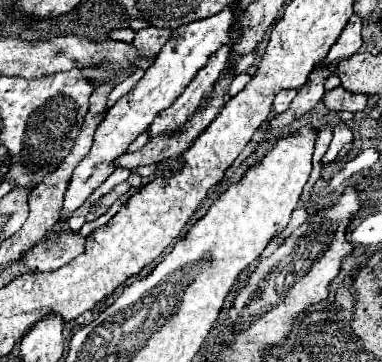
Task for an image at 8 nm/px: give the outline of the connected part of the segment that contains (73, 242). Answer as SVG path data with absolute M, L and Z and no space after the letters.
M62 232L58 240L54 242L40 242L32 252L28 252L20 262L24 262L28 268L36 272L50 272L66 264L68 260L74 260L84 252L88 236L82 236L80 232Z

